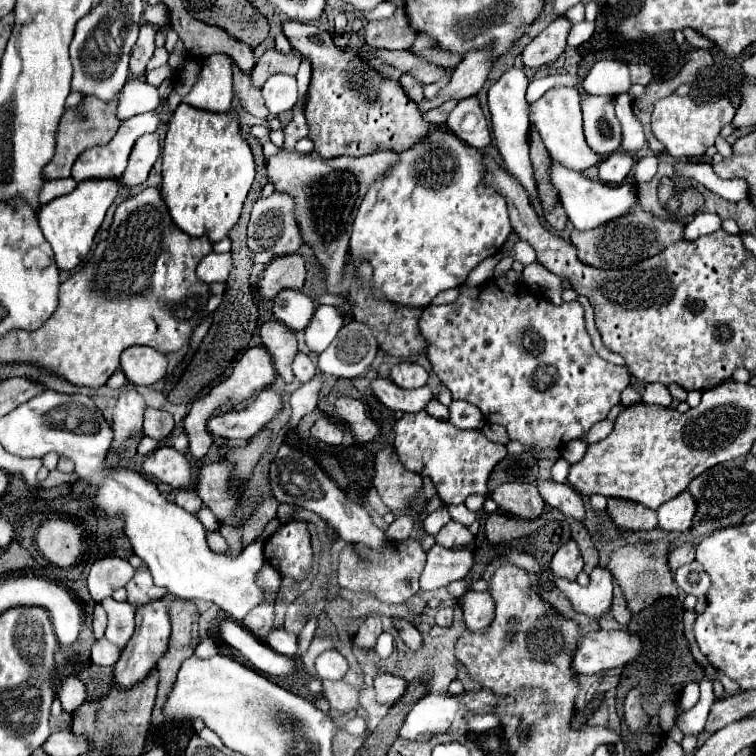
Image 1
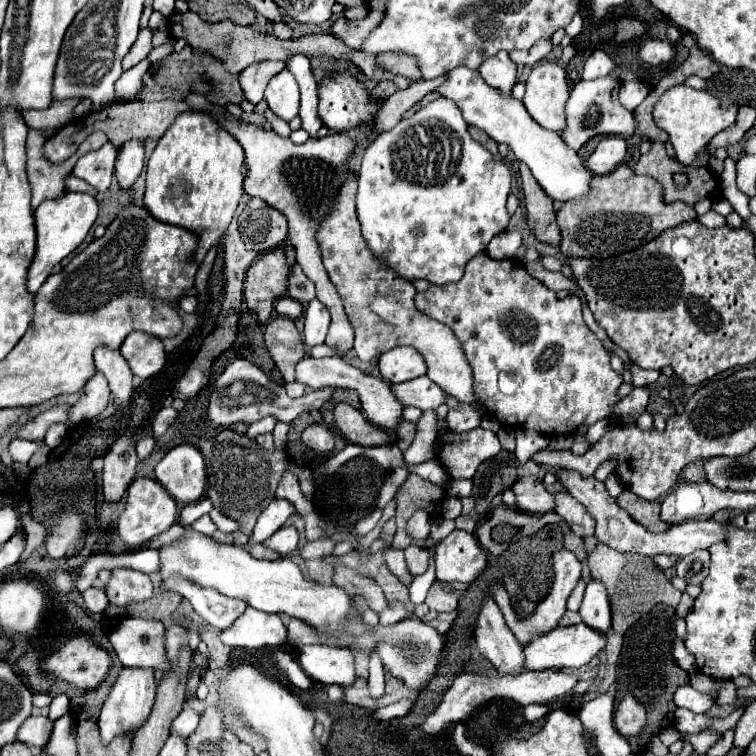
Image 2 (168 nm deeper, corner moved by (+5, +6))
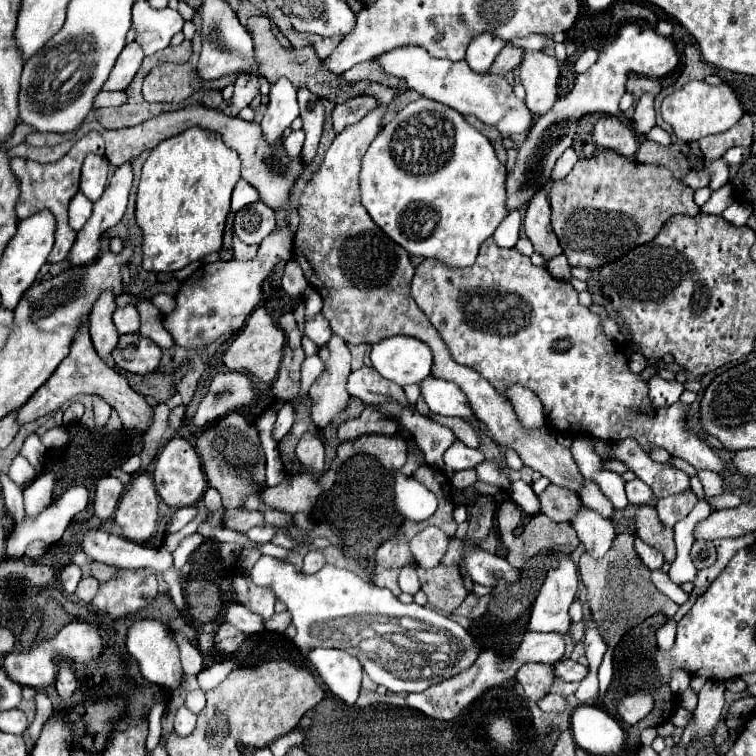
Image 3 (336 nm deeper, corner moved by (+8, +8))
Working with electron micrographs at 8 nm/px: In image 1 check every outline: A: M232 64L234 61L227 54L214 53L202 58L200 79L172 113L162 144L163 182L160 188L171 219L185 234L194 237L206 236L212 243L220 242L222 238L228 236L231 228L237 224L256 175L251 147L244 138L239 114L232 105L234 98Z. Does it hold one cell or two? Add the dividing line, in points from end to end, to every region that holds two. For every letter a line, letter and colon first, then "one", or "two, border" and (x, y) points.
A: two, border (182, 103), (186, 102), (196, 107), (220, 112), (233, 108)

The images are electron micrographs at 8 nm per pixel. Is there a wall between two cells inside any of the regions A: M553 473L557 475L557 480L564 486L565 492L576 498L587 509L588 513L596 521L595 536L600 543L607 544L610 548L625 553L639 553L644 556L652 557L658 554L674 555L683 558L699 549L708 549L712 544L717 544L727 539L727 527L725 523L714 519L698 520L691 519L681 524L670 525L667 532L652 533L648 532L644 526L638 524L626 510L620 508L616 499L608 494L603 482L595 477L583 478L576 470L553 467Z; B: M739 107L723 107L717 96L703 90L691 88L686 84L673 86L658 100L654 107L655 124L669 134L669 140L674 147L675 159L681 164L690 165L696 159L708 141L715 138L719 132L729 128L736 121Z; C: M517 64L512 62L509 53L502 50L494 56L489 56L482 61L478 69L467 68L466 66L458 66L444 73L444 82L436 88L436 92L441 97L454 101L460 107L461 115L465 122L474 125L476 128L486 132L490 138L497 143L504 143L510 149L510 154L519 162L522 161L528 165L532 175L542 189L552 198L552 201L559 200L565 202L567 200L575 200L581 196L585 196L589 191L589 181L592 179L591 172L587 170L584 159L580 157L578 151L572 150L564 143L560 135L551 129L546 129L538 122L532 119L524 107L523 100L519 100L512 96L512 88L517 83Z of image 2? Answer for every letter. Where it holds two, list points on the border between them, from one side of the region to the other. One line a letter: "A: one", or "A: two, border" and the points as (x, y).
A: one
B: one
C: two, border (477, 69), (476, 71), (490, 85), (511, 93)

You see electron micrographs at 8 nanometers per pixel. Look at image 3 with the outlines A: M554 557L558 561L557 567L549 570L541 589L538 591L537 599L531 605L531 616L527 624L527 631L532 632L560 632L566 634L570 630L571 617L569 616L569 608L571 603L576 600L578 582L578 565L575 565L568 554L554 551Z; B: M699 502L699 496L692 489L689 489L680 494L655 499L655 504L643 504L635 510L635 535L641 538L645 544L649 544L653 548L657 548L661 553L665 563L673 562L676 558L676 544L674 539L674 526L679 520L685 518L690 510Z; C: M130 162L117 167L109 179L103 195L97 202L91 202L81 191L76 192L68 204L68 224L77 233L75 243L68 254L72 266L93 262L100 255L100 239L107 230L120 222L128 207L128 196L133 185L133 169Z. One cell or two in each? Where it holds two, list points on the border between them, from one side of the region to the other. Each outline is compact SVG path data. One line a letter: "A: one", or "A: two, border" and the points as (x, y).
A: one
B: two, border (655, 504), (654, 507), (658, 519), (663, 524), (673, 527)
C: two, border (94, 202), (90, 216), (77, 233)

